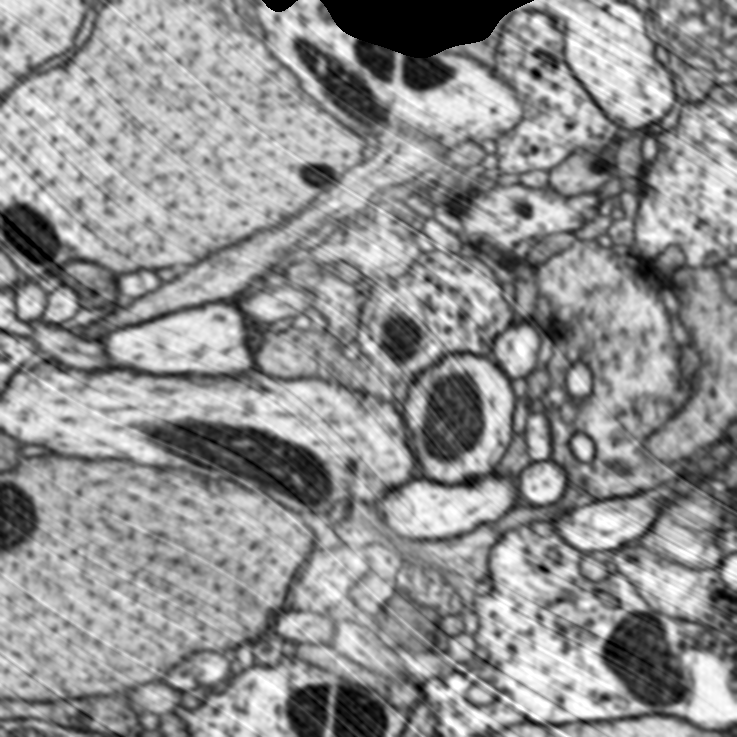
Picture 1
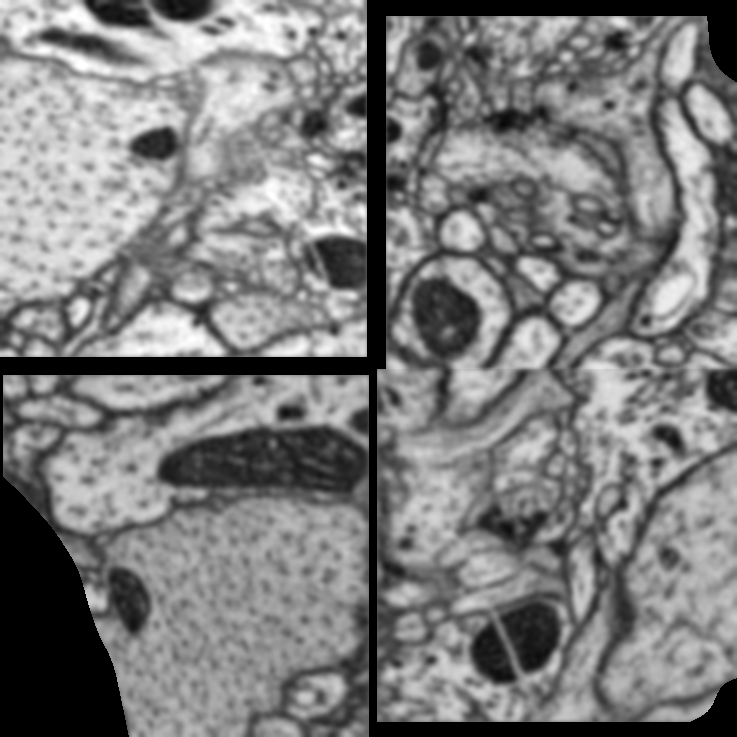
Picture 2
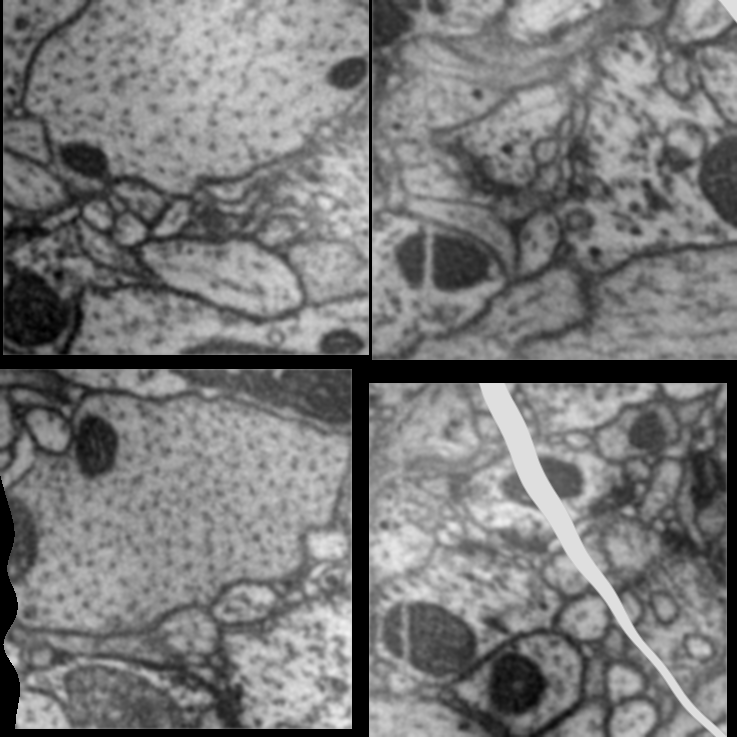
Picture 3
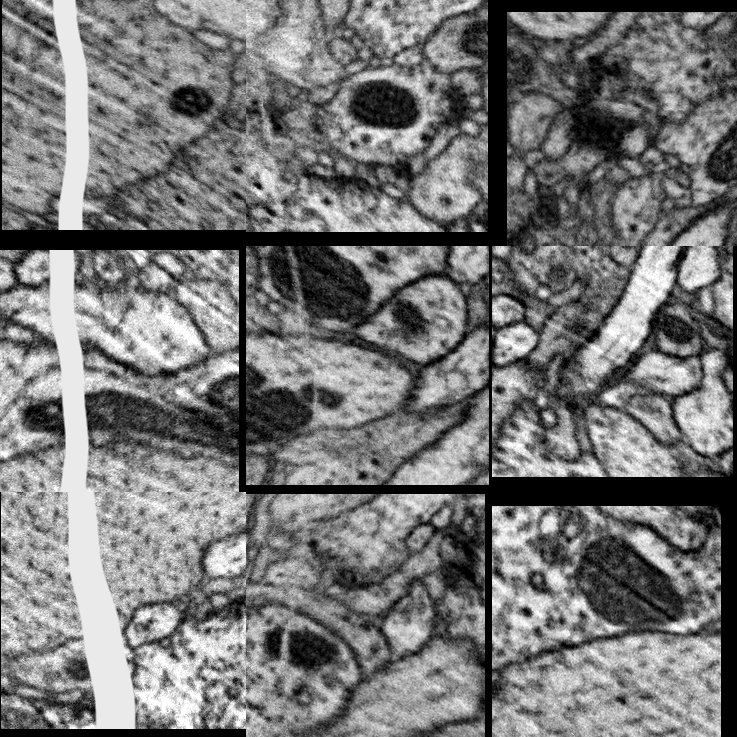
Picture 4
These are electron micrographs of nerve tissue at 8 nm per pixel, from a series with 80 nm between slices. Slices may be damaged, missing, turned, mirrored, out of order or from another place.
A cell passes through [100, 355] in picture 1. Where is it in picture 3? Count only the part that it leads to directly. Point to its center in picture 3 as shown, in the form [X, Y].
[101, 247]

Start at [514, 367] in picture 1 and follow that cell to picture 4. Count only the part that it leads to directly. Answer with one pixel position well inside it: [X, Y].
[473, 255]

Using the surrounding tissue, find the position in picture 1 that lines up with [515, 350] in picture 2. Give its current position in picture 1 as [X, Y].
[480, 484]

